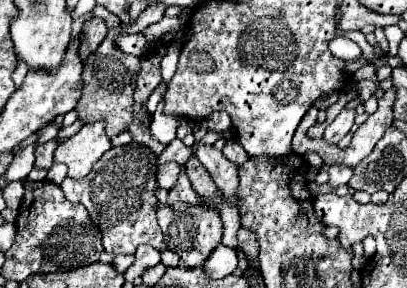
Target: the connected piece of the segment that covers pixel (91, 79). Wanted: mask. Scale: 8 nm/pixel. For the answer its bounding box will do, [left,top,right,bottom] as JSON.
[76,23,142,139]

